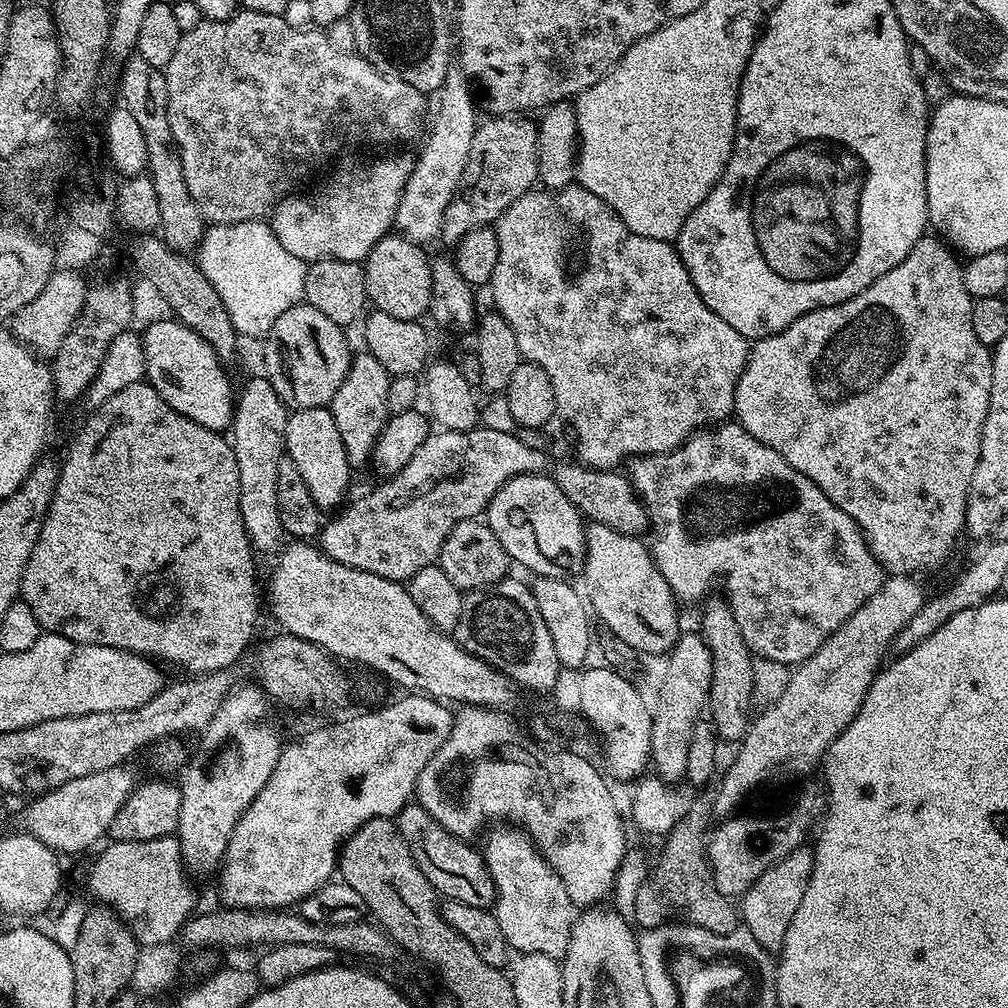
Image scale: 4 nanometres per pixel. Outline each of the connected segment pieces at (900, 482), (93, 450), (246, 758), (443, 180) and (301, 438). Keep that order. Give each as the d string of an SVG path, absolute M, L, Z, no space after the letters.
M931 235L921 236L914 250L910 250L910 254L906 254L906 258L902 258L894 270L886 270L882 278L870 282L870 286L866 286L866 290L854 298L834 306L815 308L790 322L790 326L778 334L770 334L755 341L749 347L748 361L738 378L732 407L735 419L751 436L782 454L782 458L786 458L794 470L806 474L806 478L810 478L810 482L814 482L814 486L818 486L818 490L822 490L822 494L826 494L834 506L846 510L846 514L856 520L874 558L884 567L885 573L893 576L916 574L919 568L936 568L946 563L956 544L956 535L965 531L964 515L970 478L974 478L974 466L978 466L982 430L992 389L993 349L978 342L978 334L974 334L974 298L964 285L961 261L956 261L957 253L943 239Z
M144 380L126 386L126 390L95 405L91 411L80 433L73 438L64 456L64 464L62 460L59 465L60 477L56 480L56 489L38 534L38 542L24 567L19 599L24 600L30 610L34 610L34 618L38 618L41 629L53 636L65 636L79 644L126 650L165 665L168 663L176 668L185 668L188 674L217 672L233 667L237 663L236 659L247 650L256 632L262 596L256 593L257 557L242 522L242 510L238 506L238 462L234 458L231 443L221 433L206 430L206 426L198 426L198 422L178 414L178 410L174 410L174 406L170 406L161 398L158 390L154 390Z
M244 682L233 688L224 697L207 728L199 733L200 745L197 746L196 753L193 756L191 753L190 759L183 765L184 777L179 777L178 780L182 807L178 810L178 826L174 835L180 841L180 853L184 859L185 869L193 877L204 876L207 872L213 873L219 869L238 818L242 818L250 802L258 798L258 790L262 790L262 786L270 782L270 774L274 774L274 766L278 766L282 739L280 740L280 728L276 725L272 707L273 701L269 699L264 689L255 683Z
M459 70L449 71L444 87L438 93L440 109L436 112L432 133L429 134L420 157L415 157L412 173L400 195L395 231L421 246L427 245L427 240L435 241L439 237L446 206L450 206L450 198L456 193L458 182L466 170L470 142L474 138L478 123L471 95L473 96L473 93L464 73Z
M327 407L295 409L286 422L284 446L320 509L339 509L345 503L344 495L348 492L354 468L346 458L346 446L342 446L342 434L338 434L338 426L334 426L331 411Z

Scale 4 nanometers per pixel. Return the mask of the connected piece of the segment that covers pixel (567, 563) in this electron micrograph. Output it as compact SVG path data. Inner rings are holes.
M525 474L505 482L487 506L486 523L502 542L509 561L517 560L532 574L562 580L583 573L586 524L551 475Z

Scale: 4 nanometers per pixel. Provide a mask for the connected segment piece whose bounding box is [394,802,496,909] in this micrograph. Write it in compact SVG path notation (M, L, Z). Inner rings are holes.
M409 802L394 817L402 838L410 846L410 854L414 854L414 862L418 862L418 870L426 874L428 881L436 888L441 897L458 902L466 902L466 906L478 906L491 909L496 903L496 887L494 878L488 869L483 855L471 848L467 839L450 834L418 802Z

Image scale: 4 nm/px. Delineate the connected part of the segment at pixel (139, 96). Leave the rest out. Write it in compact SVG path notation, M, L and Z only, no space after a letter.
M135 54L129 55L123 64L124 69L120 72L120 96L124 99L121 100L122 106L130 110L130 115L138 121L138 127L142 129L146 141L148 155L146 172L152 177L154 190L158 193L159 235L174 251L195 253L200 247L200 239L204 237L206 221L200 215L194 198L190 198L190 190L186 190L186 178L182 174L182 158L174 142L174 134L170 130L166 78L161 69L150 66L146 58Z

